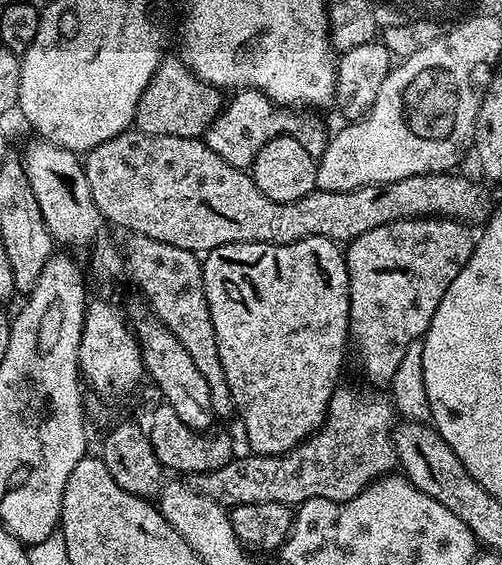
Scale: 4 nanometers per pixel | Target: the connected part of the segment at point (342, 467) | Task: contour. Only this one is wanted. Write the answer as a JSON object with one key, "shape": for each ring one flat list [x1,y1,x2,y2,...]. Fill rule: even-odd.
{"shape":[[337,385,332,393,328,417,320,429,287,454,236,456,214,472,191,475,191,486,225,508,242,504,282,504,296,508,301,502,315,498,335,502,354,500,372,482,397,469,392,431,398,414,385,395,385,399,380,394,360,395,354,387,344,385]]}

